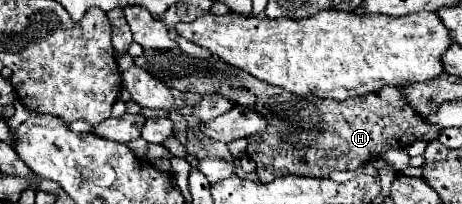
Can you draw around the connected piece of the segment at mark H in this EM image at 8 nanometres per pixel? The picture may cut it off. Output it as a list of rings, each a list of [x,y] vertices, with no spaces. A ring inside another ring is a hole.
[[[180,48],[176,52],[144,50],[138,58],[134,58],[134,64],[164,82],[168,88],[176,88],[180,92],[192,90],[198,94],[224,94],[232,102],[254,108],[266,116],[270,120],[270,128],[248,138],[248,156],[256,162],[256,174],[262,184],[286,174],[326,178],[334,170],[356,170],[382,156],[384,150],[406,148],[416,140],[432,142],[442,132],[440,126],[432,126],[418,116],[412,106],[406,104],[402,92],[394,90],[394,86],[386,86],[380,92],[366,94],[362,98],[326,102],[326,98],[318,96],[286,94],[286,90],[270,86],[268,82],[262,82],[218,58],[198,60],[184,54]]]

